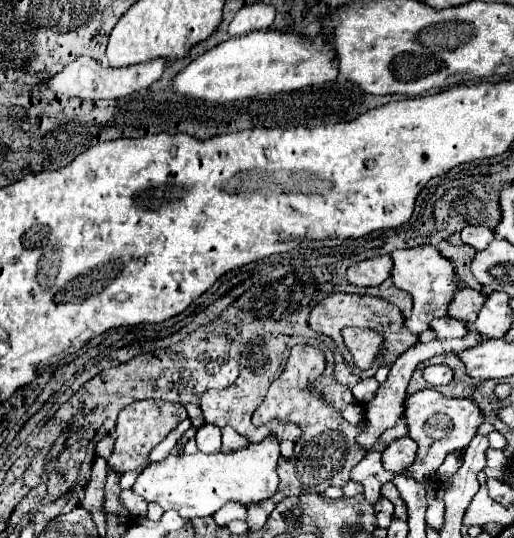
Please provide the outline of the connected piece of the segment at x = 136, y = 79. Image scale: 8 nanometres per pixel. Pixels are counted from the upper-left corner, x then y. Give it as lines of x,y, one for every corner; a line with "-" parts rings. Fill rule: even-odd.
82,56
78,60
74,60
72,64
68,64
62,72
58,72
54,78
50,78
46,82
46,86
58,94
66,94
66,96
78,96
78,98
88,98
88,100
98,100
98,98
122,98
128,96
132,92
138,92
142,88
148,88
152,82
156,82
162,72
164,72
164,60
152,60
146,64
136,64
136,66
126,66
126,68
108,68
102,66
100,62

